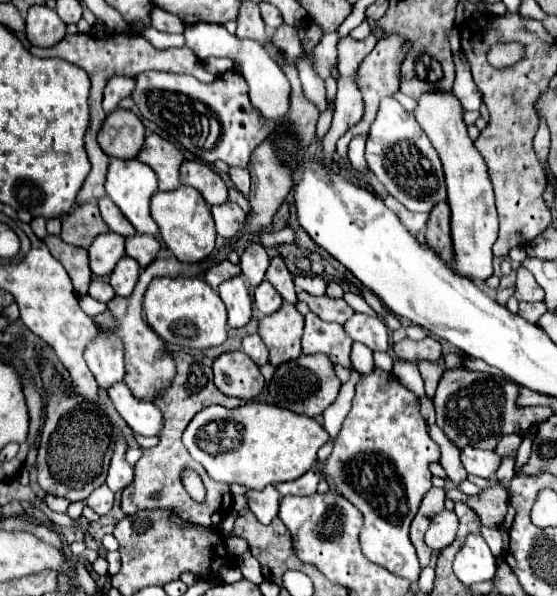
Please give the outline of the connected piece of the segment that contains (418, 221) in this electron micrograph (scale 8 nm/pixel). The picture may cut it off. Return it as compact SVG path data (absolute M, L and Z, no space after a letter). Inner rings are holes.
M385 194L383 200L385 200L385 206L391 208L397 214L397 218L401 218L401 224L405 224L405 228L409 228L409 232L413 234L413 238L419 238L421 230L425 228L428 213L409 212L403 204L399 204L397 198L393 198L389 194Z

